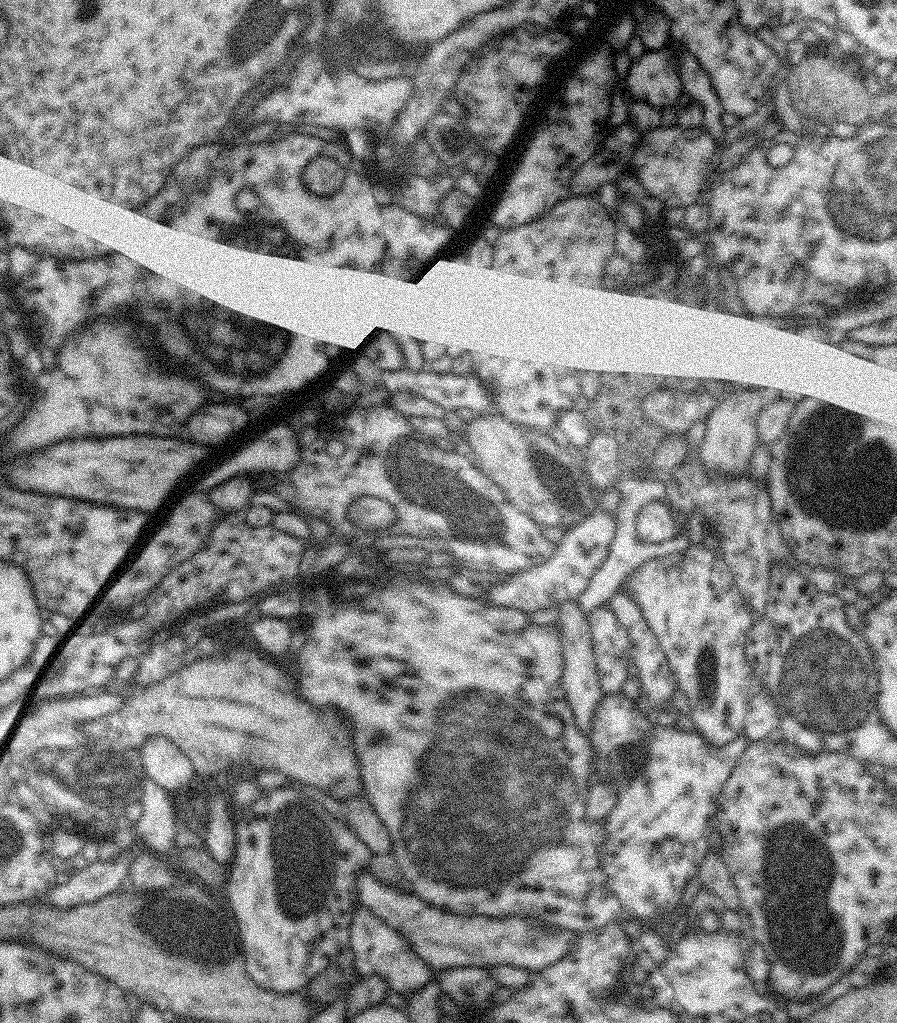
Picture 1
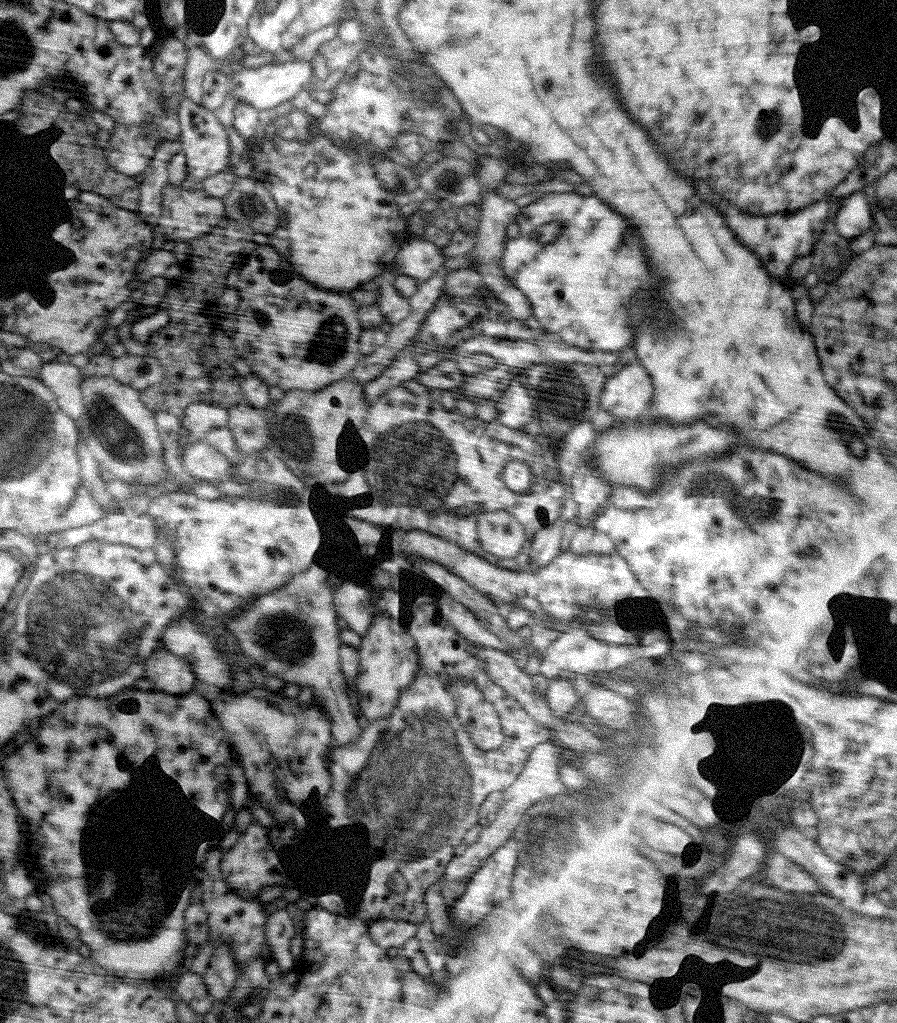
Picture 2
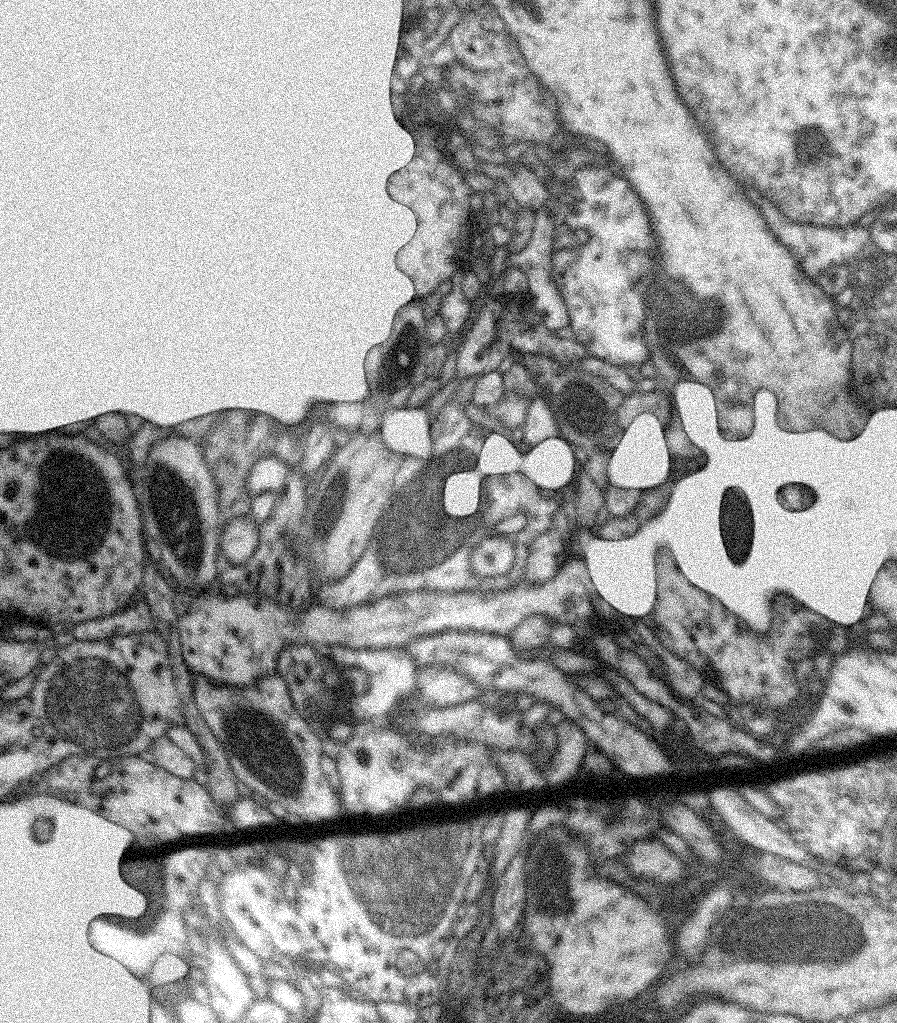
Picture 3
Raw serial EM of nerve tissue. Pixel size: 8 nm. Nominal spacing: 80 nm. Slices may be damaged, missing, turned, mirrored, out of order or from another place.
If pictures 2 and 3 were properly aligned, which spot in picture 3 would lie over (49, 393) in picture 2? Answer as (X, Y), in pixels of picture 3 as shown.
(107, 456)

